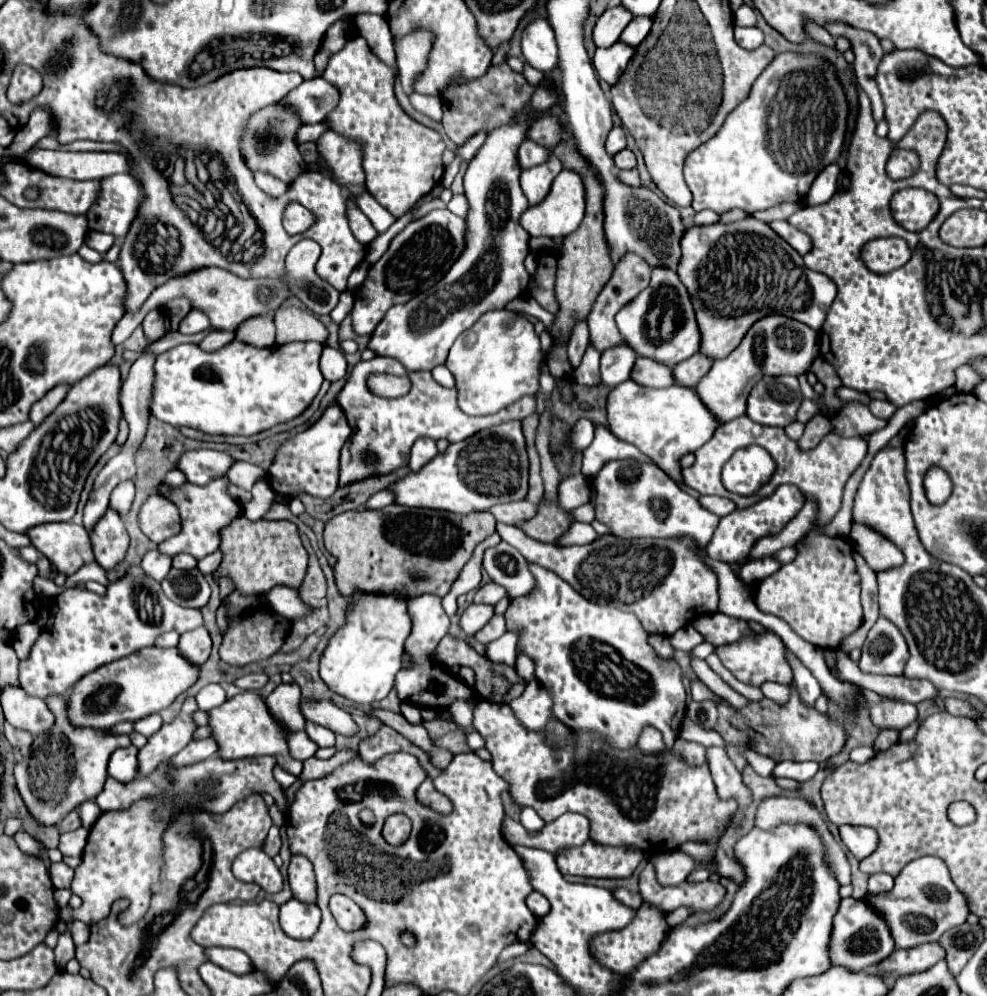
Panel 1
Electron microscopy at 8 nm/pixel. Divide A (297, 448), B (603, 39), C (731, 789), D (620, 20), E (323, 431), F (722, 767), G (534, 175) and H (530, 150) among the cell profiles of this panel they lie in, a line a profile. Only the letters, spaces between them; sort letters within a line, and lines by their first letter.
A E
B D
C F
G
H

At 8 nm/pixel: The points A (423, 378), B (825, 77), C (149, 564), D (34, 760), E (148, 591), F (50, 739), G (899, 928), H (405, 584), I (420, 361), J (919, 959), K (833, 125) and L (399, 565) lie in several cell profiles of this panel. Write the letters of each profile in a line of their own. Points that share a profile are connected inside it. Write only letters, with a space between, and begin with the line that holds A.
A
B K
C
D F
E
G
H L
I
J

